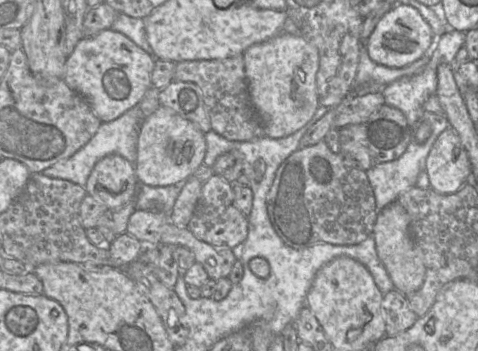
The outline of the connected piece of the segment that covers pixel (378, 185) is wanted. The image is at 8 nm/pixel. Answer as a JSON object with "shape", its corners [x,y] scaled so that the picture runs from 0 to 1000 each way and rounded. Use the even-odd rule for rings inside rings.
{"shape":[[[887,316],[883,345],[897,350],[902,359],[902,382],[889,405],[874,407],[862,396],[847,433],[833,453],[789,467],[766,487],[780,538],[791,604],[812,581],[828,573],[839,550],[870,530],[874,499],[891,484],[891,456],[912,396],[931,368],[946,365],[929,325],[918,328]]]}

